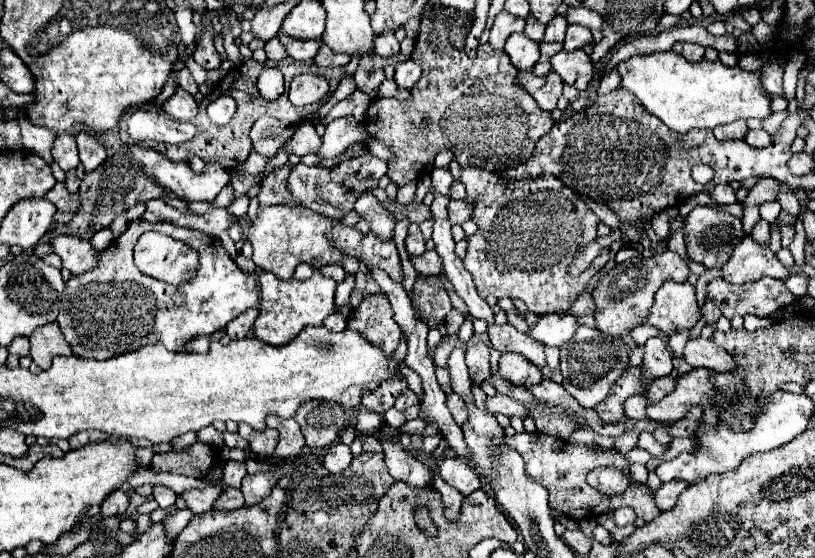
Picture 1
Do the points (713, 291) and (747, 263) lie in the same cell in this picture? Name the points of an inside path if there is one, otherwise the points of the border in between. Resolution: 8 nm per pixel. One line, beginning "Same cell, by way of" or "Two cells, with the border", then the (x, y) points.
Two cells, with the border (722, 278), (724, 281), (727, 281), (727, 284), (744, 284), (756, 282), (762, 280), (765, 276), (770, 276), (774, 279), (783, 282)

